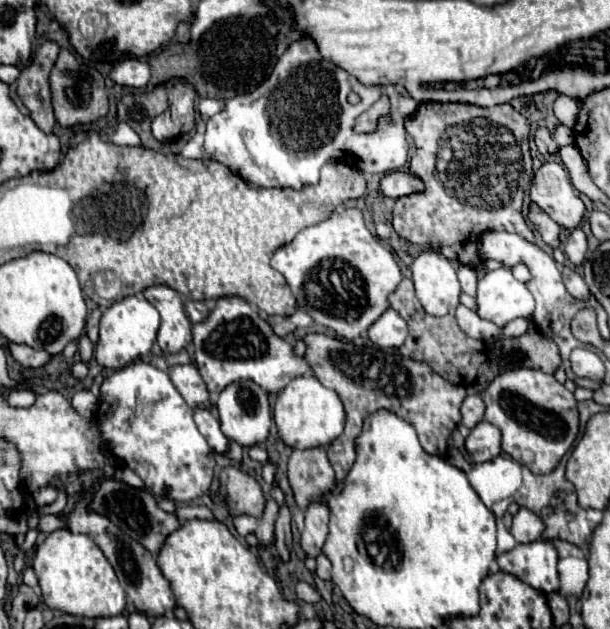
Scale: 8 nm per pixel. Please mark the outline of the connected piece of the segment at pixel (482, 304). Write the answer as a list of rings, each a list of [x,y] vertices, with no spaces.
[[[507,268],[487,272],[477,286],[477,314],[499,326],[515,318],[527,318],[535,310],[529,288],[519,282]]]

